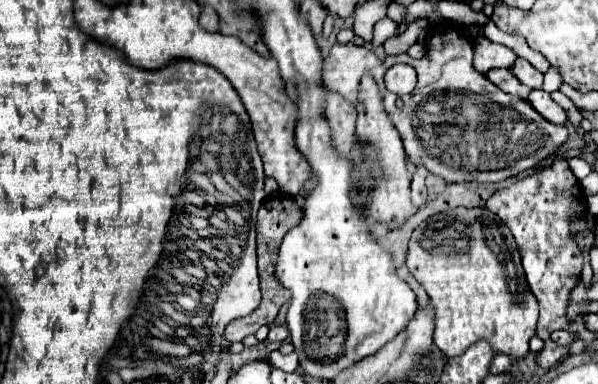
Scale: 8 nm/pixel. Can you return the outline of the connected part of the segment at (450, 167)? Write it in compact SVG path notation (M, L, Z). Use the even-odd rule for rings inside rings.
M442 24L428 38L426 46L428 52L422 60L402 60L418 74L418 86L408 96L386 90L384 68L372 70L384 96L386 112L416 166L426 166L446 182L502 182L536 168L552 150L566 142L568 132L564 126L546 122L526 100L498 90L498 86L474 70L472 42L460 30ZM440 92L450 94L450 98L428 98ZM472 116L482 116L476 128L470 128ZM492 116L504 118L492 120Z

